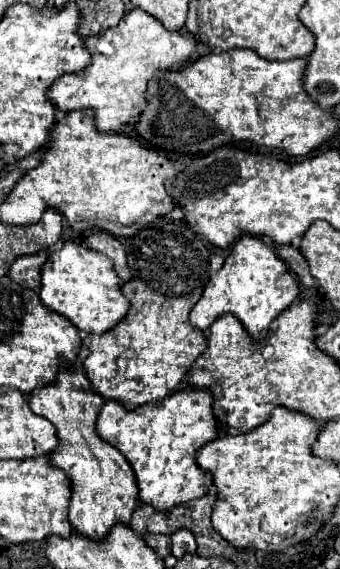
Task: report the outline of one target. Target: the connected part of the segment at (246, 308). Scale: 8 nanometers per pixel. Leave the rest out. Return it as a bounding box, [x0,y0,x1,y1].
[190,238,298,340]

